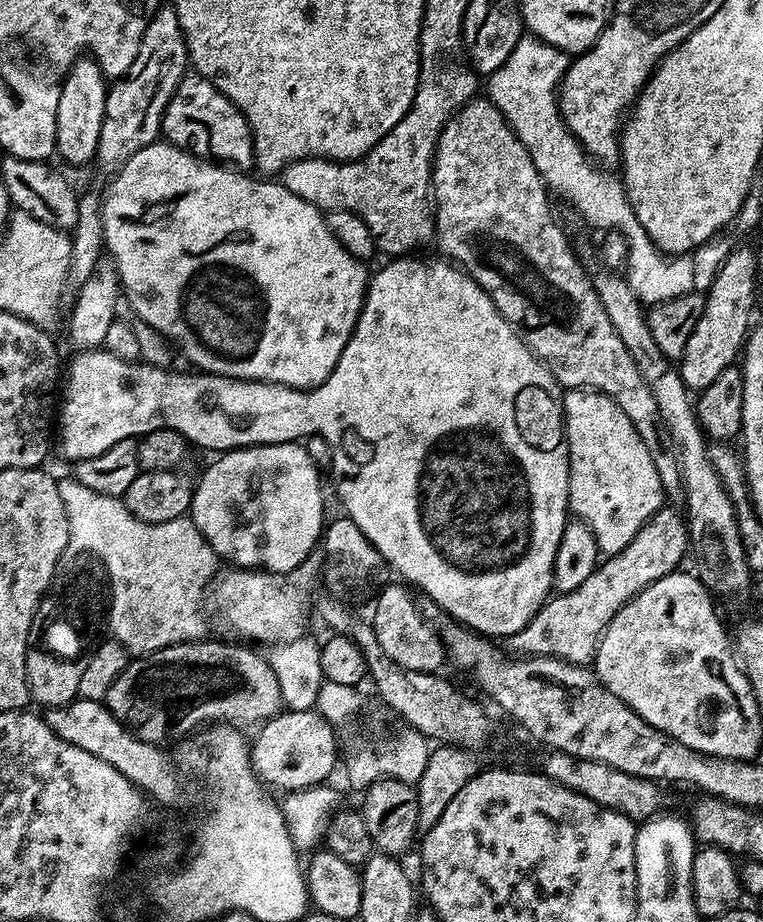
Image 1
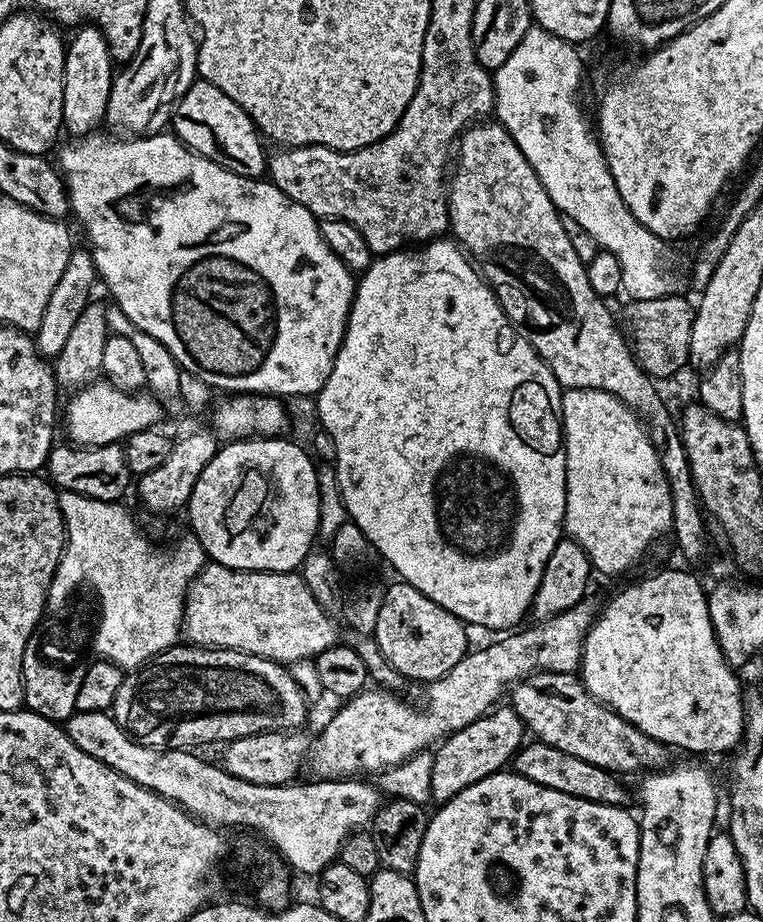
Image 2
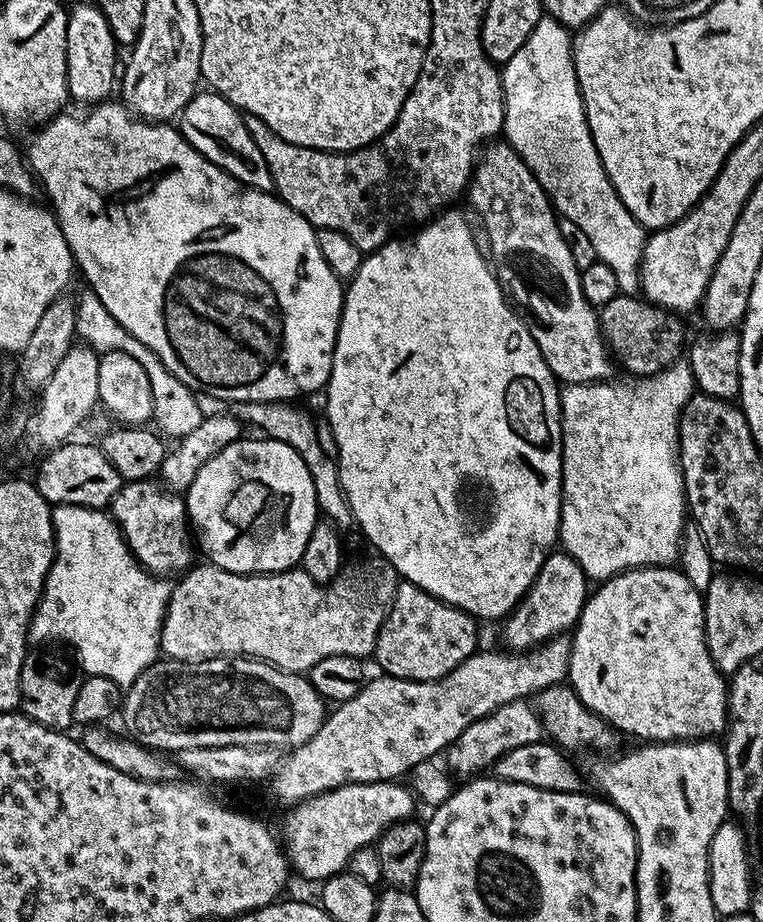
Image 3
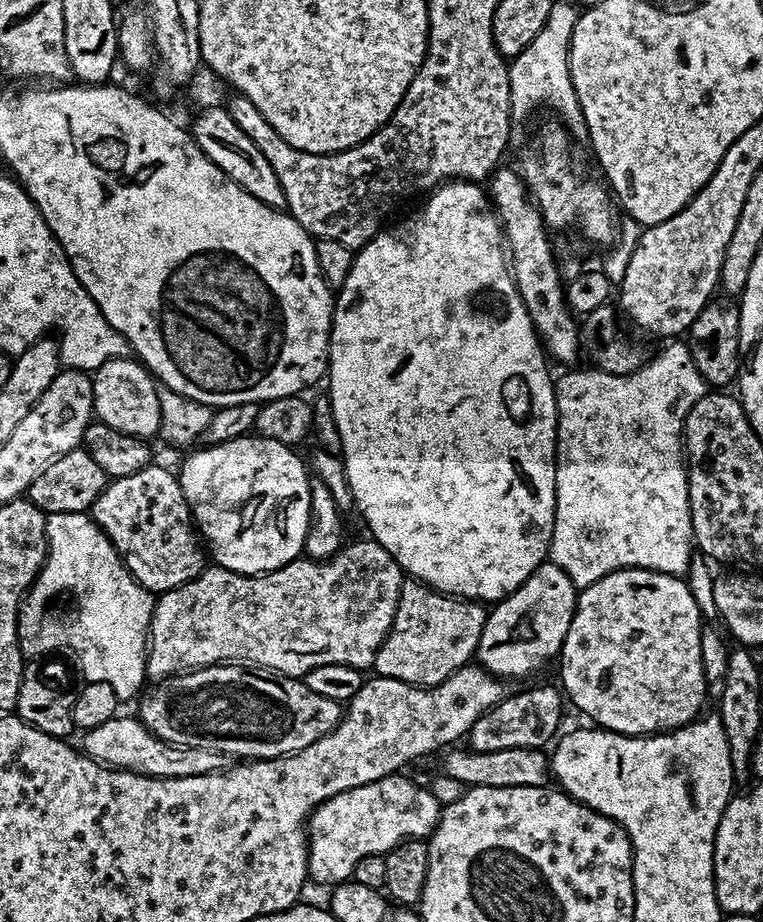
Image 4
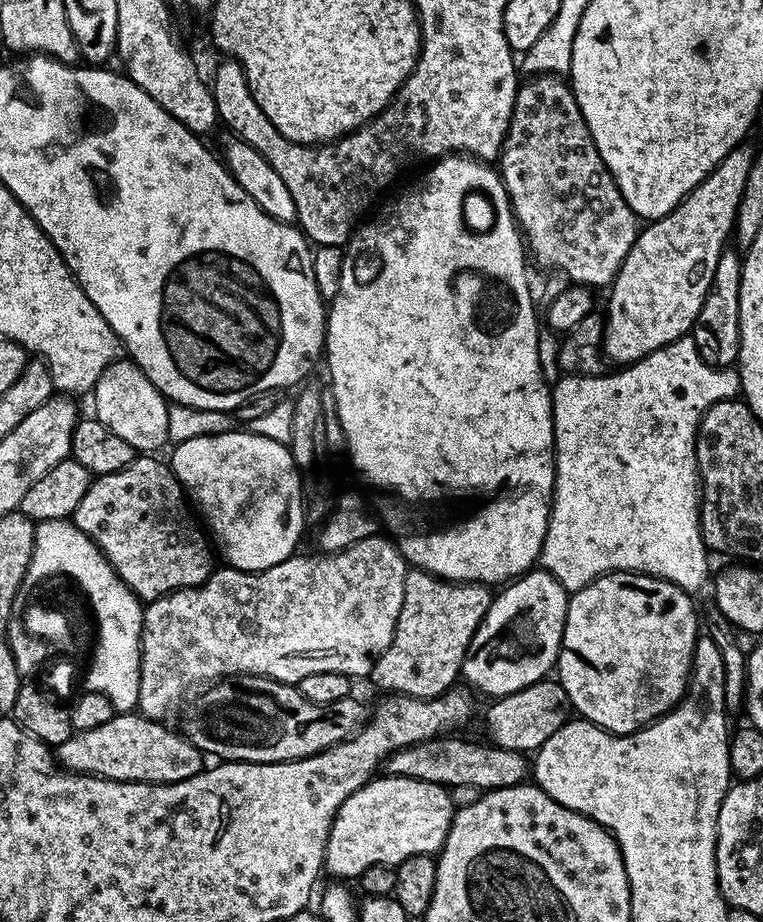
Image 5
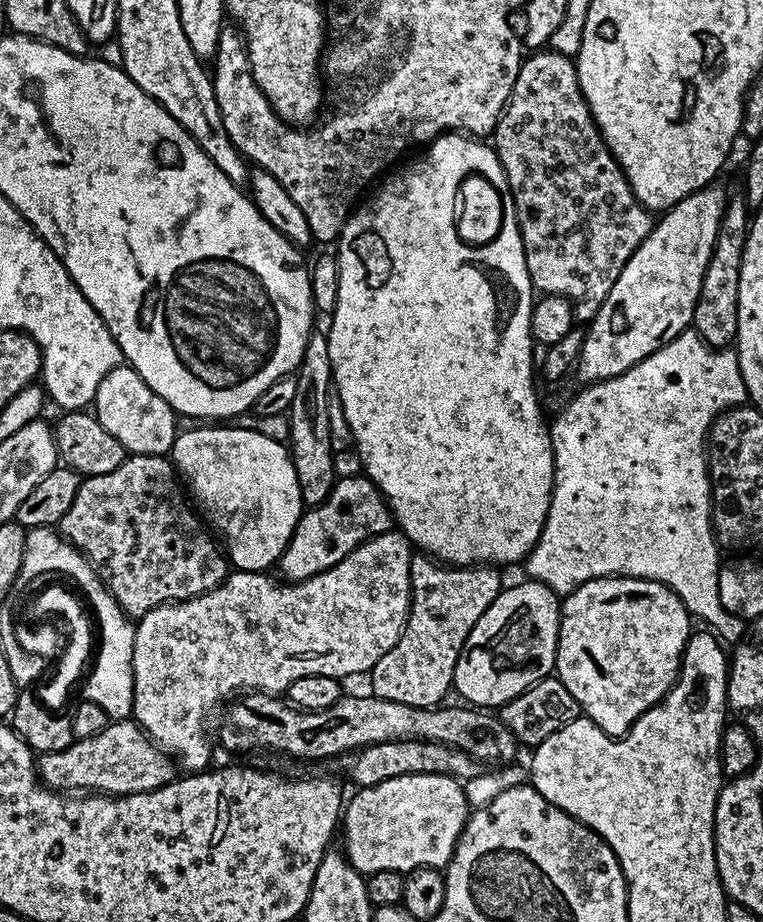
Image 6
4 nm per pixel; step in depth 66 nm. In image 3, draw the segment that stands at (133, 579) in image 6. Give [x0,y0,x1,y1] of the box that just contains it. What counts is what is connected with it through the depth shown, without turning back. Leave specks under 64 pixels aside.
[110,479,194,578]

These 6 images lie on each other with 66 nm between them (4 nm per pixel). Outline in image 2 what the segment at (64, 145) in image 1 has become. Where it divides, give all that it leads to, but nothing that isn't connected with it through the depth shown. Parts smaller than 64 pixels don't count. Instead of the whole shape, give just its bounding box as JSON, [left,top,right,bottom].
[63,26,114,137]

